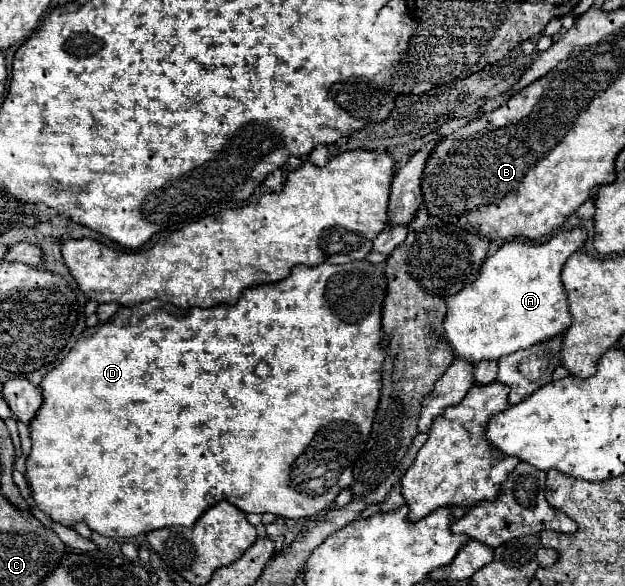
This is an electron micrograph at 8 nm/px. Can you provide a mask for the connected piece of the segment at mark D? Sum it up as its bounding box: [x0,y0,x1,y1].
[25,261,385,537]

